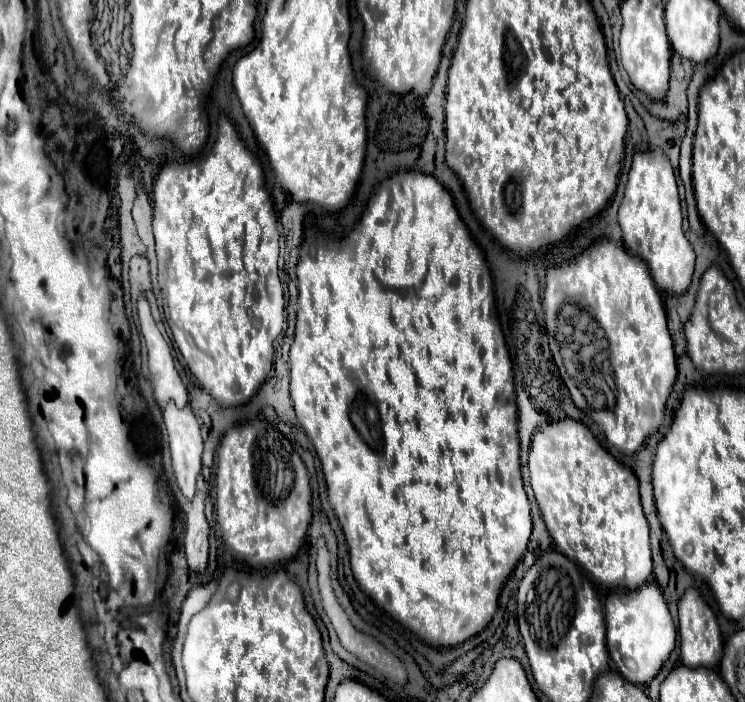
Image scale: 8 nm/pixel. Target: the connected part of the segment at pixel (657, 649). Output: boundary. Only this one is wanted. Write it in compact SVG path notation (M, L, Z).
M653 580L645 582L637 592L611 592L605 600L605 628L611 660L617 664L621 676L637 686L655 678L677 640L673 618L663 600L661 588Z

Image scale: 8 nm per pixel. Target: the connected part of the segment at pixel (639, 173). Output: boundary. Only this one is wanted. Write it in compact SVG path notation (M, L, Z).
M659 150L637 152L633 156L629 182L619 208L623 244L631 256L645 260L657 288L673 296L683 296L687 292L695 268L695 252L681 228L681 218L679 192L671 162Z

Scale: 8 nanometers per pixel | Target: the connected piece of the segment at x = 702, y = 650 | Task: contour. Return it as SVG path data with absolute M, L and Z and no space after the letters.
M687 590L678 603L679 636L681 636L681 664L689 668L715 666L721 660L723 638L716 616L697 590Z

